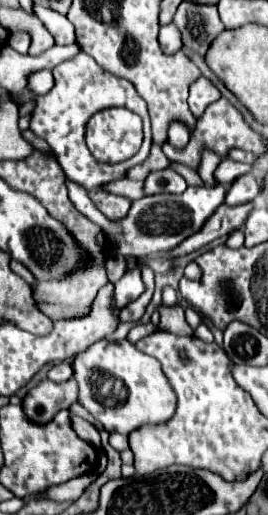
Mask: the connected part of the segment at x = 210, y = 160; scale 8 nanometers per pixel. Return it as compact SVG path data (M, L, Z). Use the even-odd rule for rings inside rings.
M203 151L203 157L201 157L201 179L205 185L217 185L213 173L219 165L219 157L213 153L213 151Z

